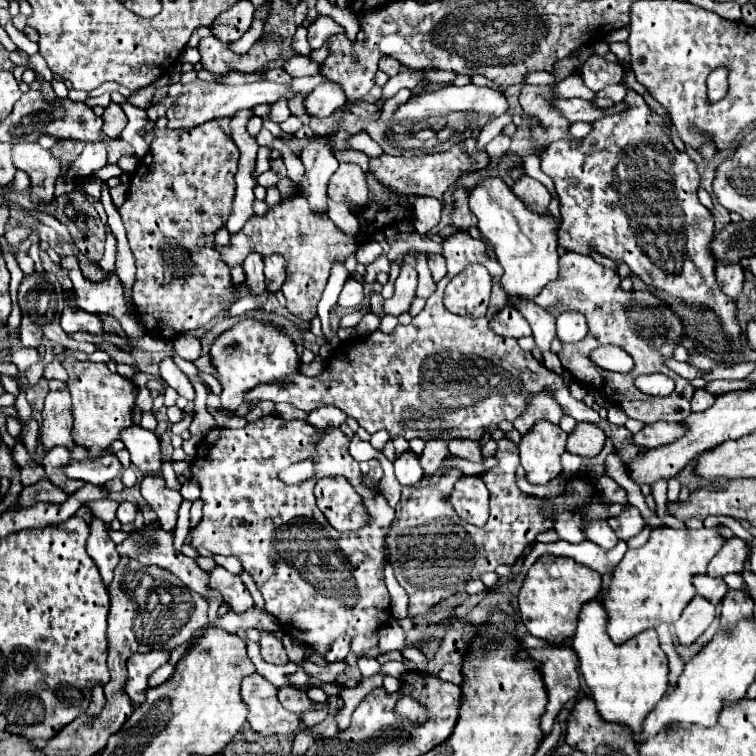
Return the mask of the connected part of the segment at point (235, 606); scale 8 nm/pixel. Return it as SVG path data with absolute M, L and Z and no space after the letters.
M221 566L211 570L209 576L211 576L211 586L223 594L225 602L233 612L245 612L253 608L253 598L239 576L227 572Z

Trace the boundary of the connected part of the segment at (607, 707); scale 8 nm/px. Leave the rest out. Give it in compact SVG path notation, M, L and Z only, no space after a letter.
M589 602L583 606L581 614L579 614L579 626L577 632L573 636L573 650L579 656L579 672L597 704L597 712L603 720L607 722L615 722L615 724L623 724L627 726L633 736L641 734L643 728L643 720L647 718L647 714L653 710L653 706L661 700L661 696L667 692L667 674L669 674L669 662L665 652L659 646L657 640L657 632L655 630L645 630L645 634L639 634L637 638L631 638L629 642L625 642L625 646L615 646L609 642L609 636L605 634L605 610L601 610L601 602Z

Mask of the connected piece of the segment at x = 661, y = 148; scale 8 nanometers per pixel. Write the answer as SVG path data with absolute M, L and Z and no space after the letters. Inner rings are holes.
M633 90L627 92L625 96L625 102L629 104L629 110L627 112L621 112L621 114L613 114L613 116L605 116L597 122L593 122L593 132L583 138L579 144L573 144L573 142L553 142L549 148L543 150L541 154L541 168L545 174L549 174L553 180L555 180L555 188L557 188L557 194L559 194L559 202L561 202L561 216L563 216L563 224L559 226L559 246L563 250L573 250L573 252L579 252L579 254L589 254L593 248L599 250L603 256L615 260L615 262L623 262L631 268L631 272L635 276L639 276L647 286L655 288L655 290L661 290L661 292L667 292L671 296L677 296L677 298L683 298L693 310L697 312L705 312L705 310L711 310L715 316L721 318L723 322L723 328L725 332L729 334L729 338L733 338L735 342L739 342L739 334L741 334L741 328L739 328L739 322L737 322L737 306L735 302L725 296L721 292L721 288L717 286L715 282L715 258L713 258L713 250L711 250L711 242L713 242L713 232L715 232L715 220L713 220L713 214L699 202L697 198L697 190L699 190L699 172L697 172L697 164L685 154L685 152L679 152L673 142L669 140L669 130L665 128L665 122L661 116L657 116L649 106L647 102Z

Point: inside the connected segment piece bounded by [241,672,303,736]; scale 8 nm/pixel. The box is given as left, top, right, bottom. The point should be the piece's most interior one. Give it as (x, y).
(266, 717)

